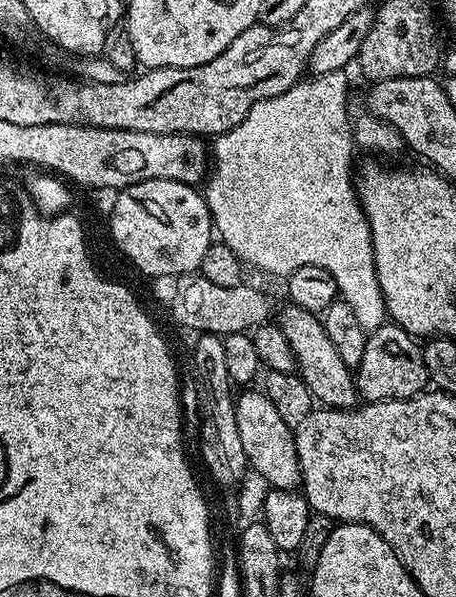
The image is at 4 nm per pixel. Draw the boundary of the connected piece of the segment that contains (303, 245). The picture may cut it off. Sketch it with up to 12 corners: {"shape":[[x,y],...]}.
{"shape":[[344,70],[216,136],[220,242],[287,277],[373,261]]}

